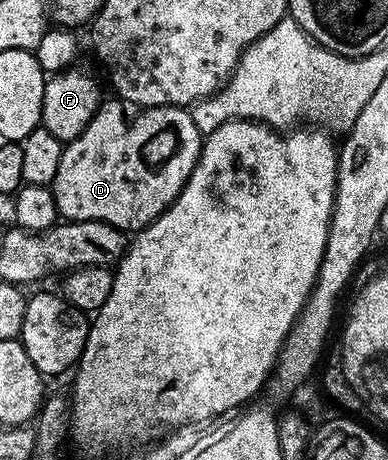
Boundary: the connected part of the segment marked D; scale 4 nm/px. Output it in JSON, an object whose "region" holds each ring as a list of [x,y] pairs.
{"region":[[[112,99],[113,101],[101,103],[97,107],[97,111],[87,123],[85,129],[73,141],[68,142],[62,148],[61,158],[59,159],[59,167],[57,173],[51,182],[53,191],[53,199],[57,204],[57,212],[64,220],[67,221],[102,221],[107,225],[114,225],[116,229],[122,231],[140,231],[145,226],[150,225],[154,219],[162,213],[168,205],[181,194],[183,187],[187,183],[187,179],[191,175],[191,171],[195,167],[195,163],[201,154],[201,143],[203,134],[195,127],[193,122],[193,114],[188,108],[179,105],[160,105],[159,107],[151,107],[150,109],[141,107],[136,111],[131,111],[130,106],[120,99]]]}

